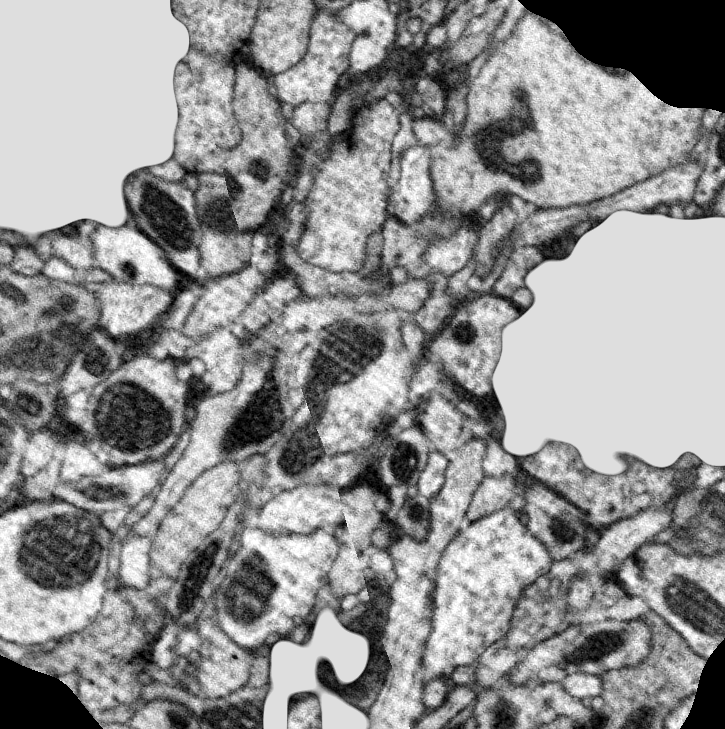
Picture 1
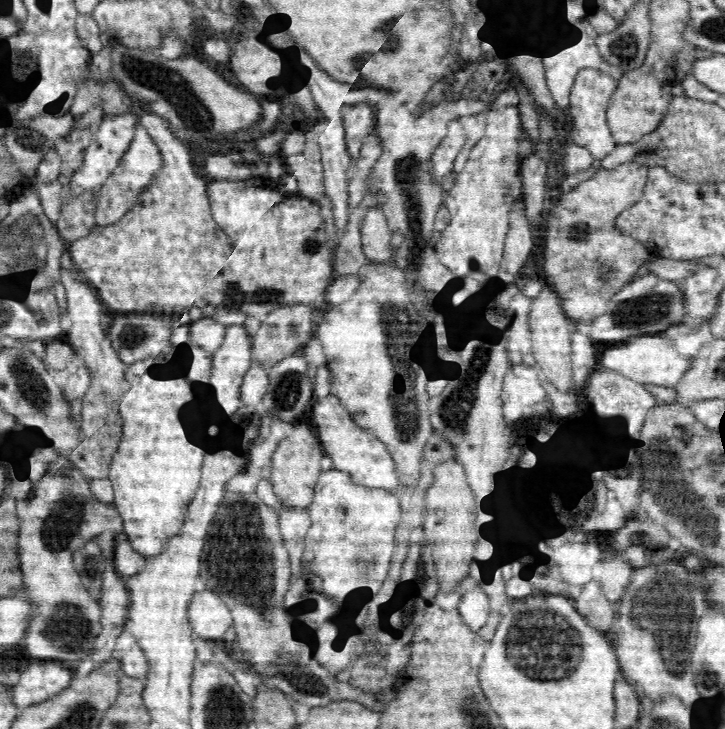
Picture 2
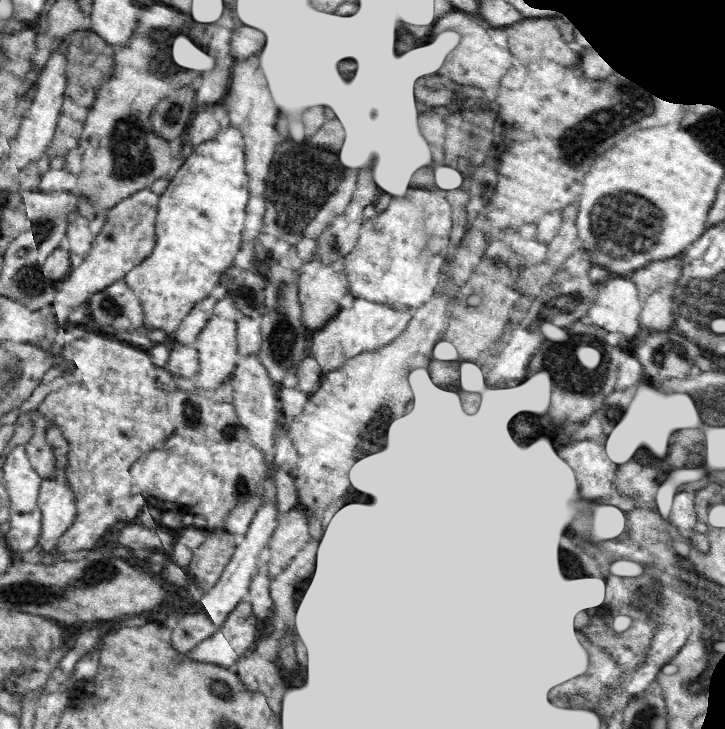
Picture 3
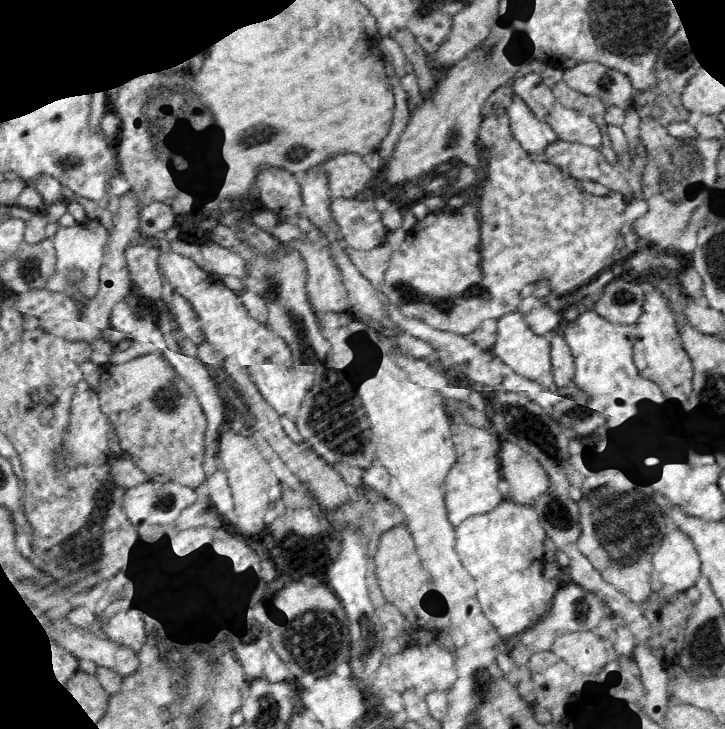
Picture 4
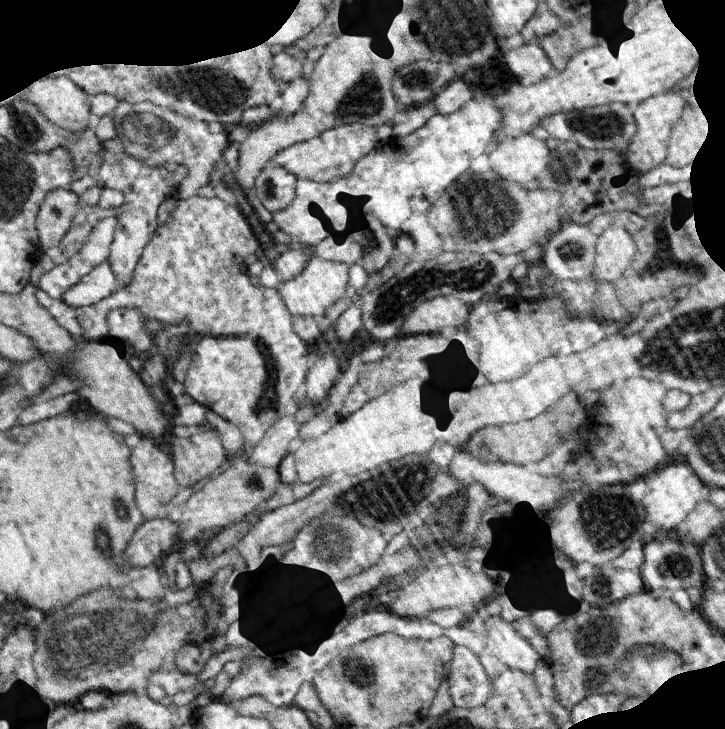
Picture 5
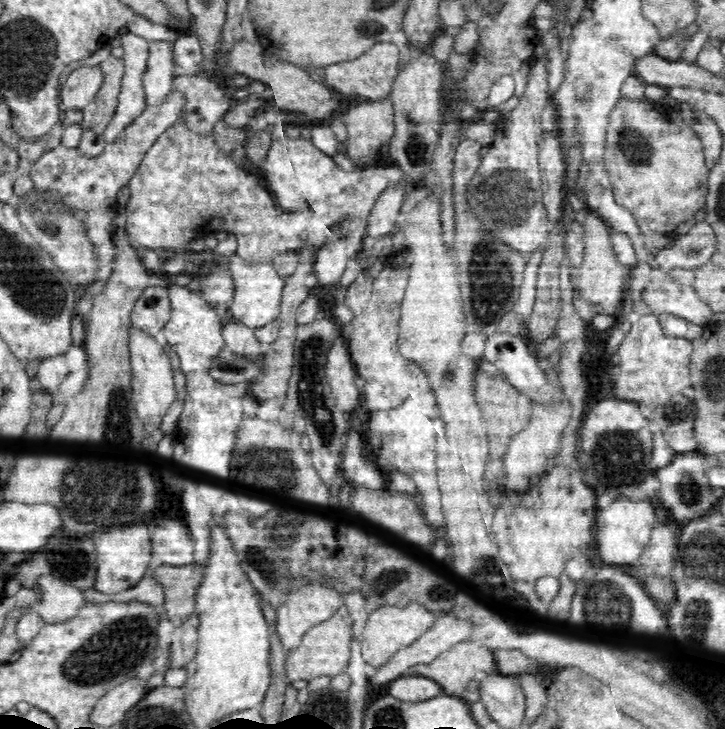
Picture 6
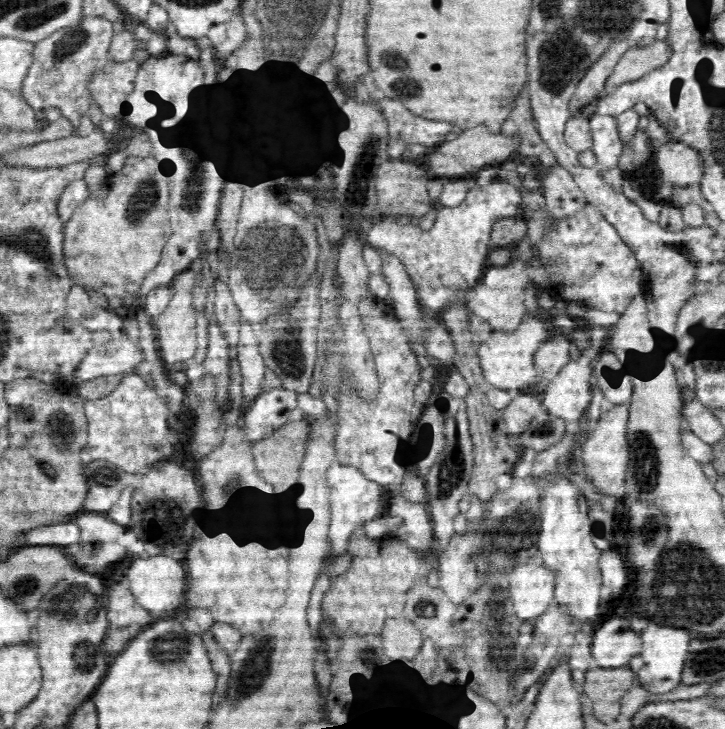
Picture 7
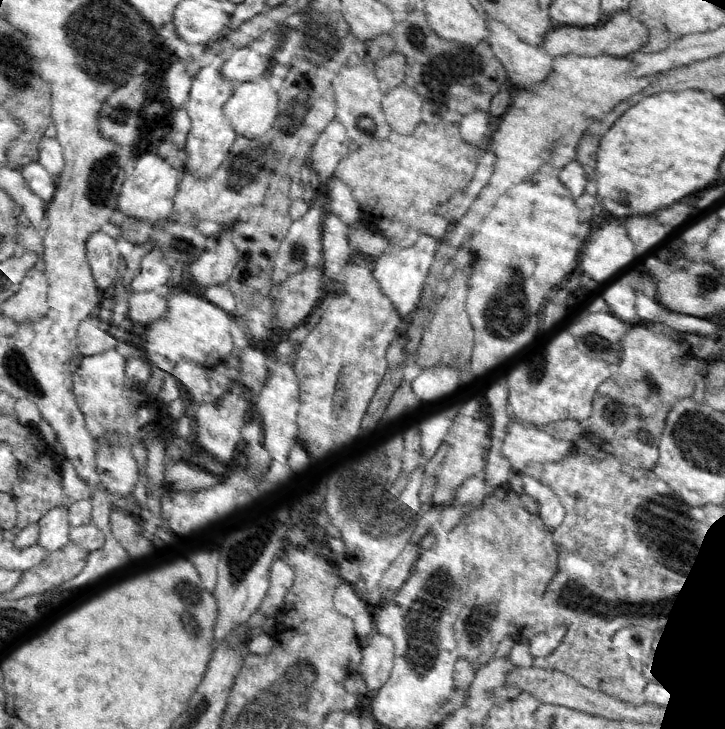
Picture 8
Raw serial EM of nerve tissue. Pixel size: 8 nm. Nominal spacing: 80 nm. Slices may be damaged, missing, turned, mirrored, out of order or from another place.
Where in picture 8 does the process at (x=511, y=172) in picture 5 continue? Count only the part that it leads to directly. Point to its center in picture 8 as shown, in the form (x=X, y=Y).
(x=251, y=107)

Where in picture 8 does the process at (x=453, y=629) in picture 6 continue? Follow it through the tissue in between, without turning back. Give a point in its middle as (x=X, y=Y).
(x=525, y=64)

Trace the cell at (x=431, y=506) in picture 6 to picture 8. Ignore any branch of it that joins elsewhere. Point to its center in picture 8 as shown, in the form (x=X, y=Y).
(x=400, y=273)

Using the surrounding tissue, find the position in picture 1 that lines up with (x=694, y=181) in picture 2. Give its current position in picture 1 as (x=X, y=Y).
(x=195, y=60)

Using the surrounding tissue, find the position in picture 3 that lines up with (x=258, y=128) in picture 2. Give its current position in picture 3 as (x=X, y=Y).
(x=157, y=591)

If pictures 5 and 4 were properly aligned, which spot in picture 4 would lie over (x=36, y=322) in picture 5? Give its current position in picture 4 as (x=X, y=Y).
(x=493, y=67)

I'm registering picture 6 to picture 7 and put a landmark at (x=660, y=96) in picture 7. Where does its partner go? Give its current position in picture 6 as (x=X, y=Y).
(x=101, y=19)

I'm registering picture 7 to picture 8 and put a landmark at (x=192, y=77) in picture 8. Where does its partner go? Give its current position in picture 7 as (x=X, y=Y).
(x=604, y=586)

